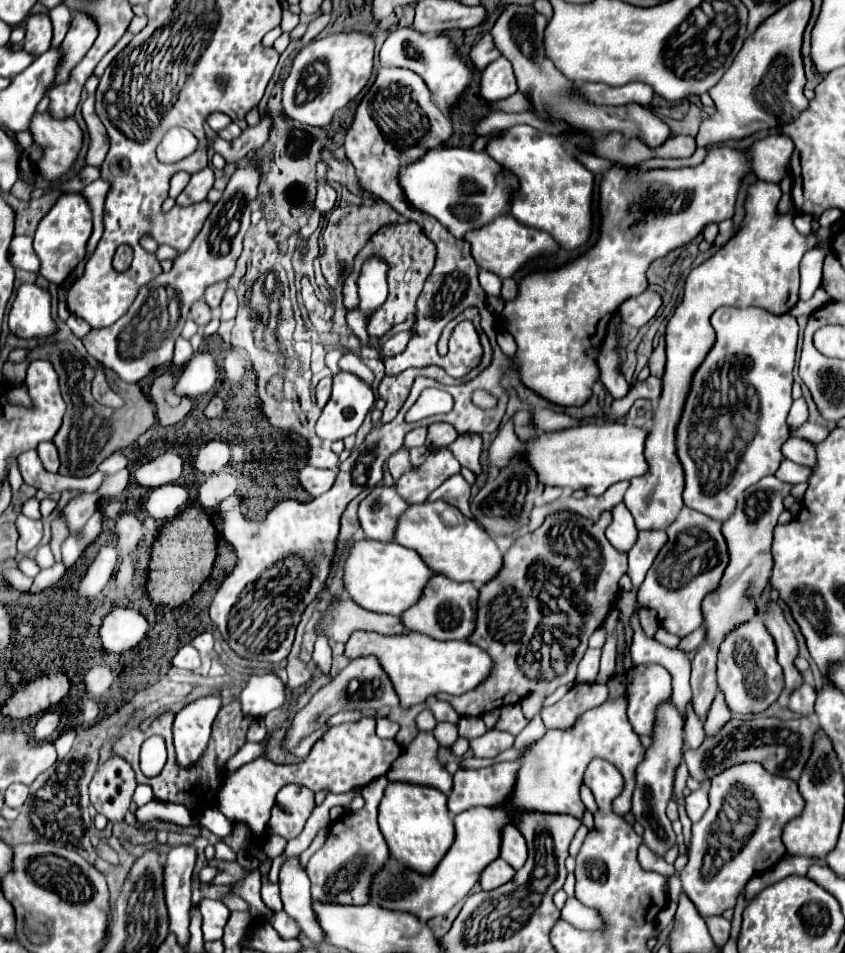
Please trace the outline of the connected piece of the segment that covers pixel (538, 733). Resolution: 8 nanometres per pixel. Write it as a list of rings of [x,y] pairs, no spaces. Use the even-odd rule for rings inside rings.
[[[542,709],[535,715],[534,721],[532,721],[532,723],[528,723],[528,725],[524,727],[524,731],[516,737],[516,741],[514,741],[514,749],[524,751],[526,747],[534,745],[540,737],[544,737],[546,727],[544,727],[544,723],[542,723],[542,719],[540,717],[541,711]]]

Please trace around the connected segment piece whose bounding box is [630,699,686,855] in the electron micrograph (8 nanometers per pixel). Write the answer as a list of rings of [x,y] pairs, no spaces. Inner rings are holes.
[[[666,699],[656,709],[656,723],[652,731],[652,745],[646,749],[644,761],[636,767],[636,789],[632,795],[632,813],[636,823],[644,825],[644,843],[656,851],[658,855],[664,855],[676,841],[676,835],[672,831],[672,823],[666,817],[666,805],[672,799],[672,785],[676,769],[682,761],[682,751],[686,747],[684,743],[684,717],[672,703],[672,699]]]

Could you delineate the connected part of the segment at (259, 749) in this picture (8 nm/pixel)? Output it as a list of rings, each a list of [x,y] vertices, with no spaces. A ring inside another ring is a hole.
[[[246,743],[234,757],[230,757],[224,763],[224,773],[234,773],[242,765],[246,765],[246,763],[262,757],[262,753],[264,753],[264,743]]]

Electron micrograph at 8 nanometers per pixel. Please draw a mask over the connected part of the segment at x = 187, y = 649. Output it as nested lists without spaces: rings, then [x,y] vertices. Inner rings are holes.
[[[184,645],[176,657],[172,659],[172,665],[174,667],[180,667],[180,669],[188,669],[188,671],[194,671],[200,667],[200,655],[198,651],[192,647],[192,645]]]

